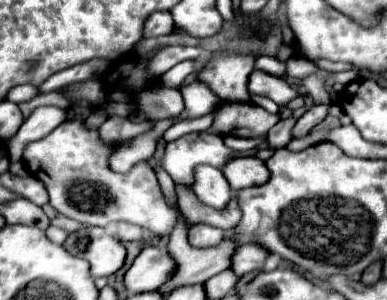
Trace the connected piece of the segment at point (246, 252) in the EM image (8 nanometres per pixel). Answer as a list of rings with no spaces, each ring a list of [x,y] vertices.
[[[246,243],[246,245],[242,245],[242,247],[236,251],[232,269],[234,269],[236,275],[240,275],[240,277],[246,275],[246,273],[250,273],[250,271],[256,271],[256,269],[260,271],[268,255],[270,255],[270,251],[264,249],[262,245],[258,245],[258,243]]]

